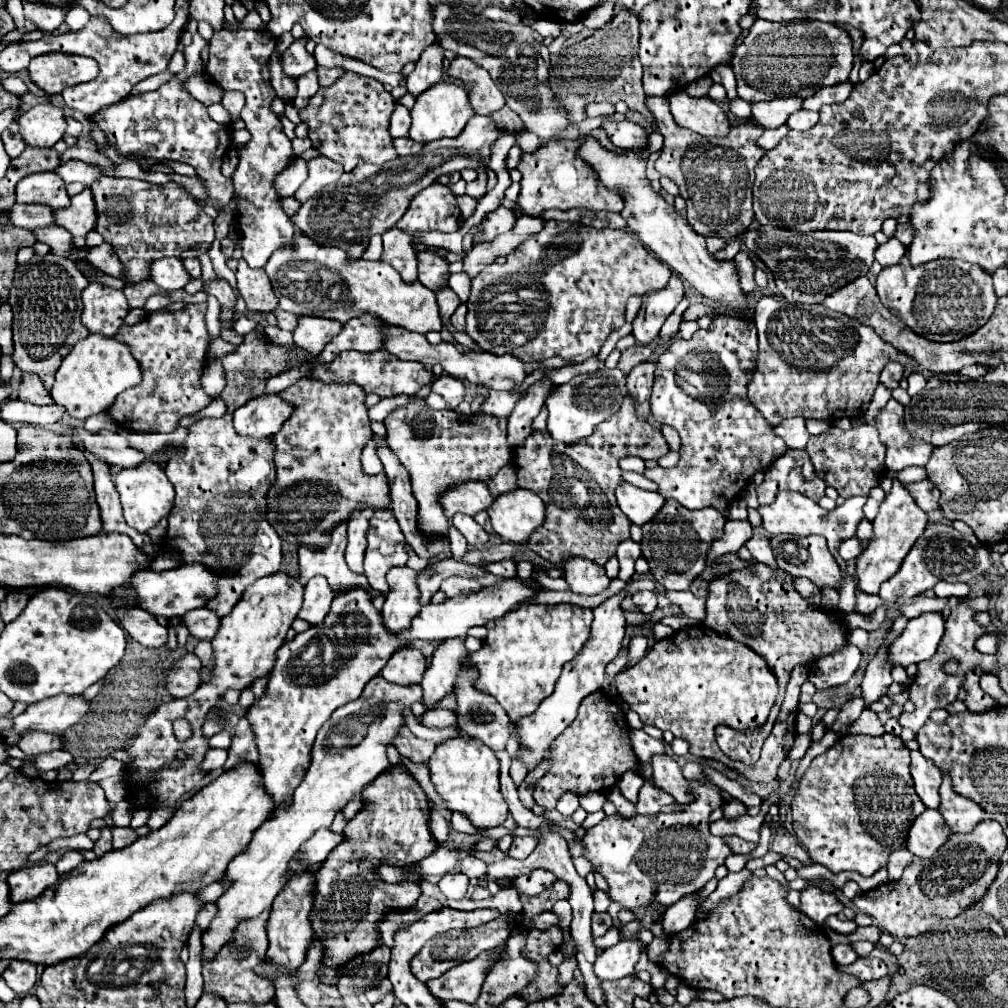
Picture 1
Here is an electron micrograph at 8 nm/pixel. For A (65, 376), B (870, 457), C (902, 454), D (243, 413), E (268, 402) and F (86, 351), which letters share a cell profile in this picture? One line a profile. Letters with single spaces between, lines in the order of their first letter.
A F
B
C
D E

